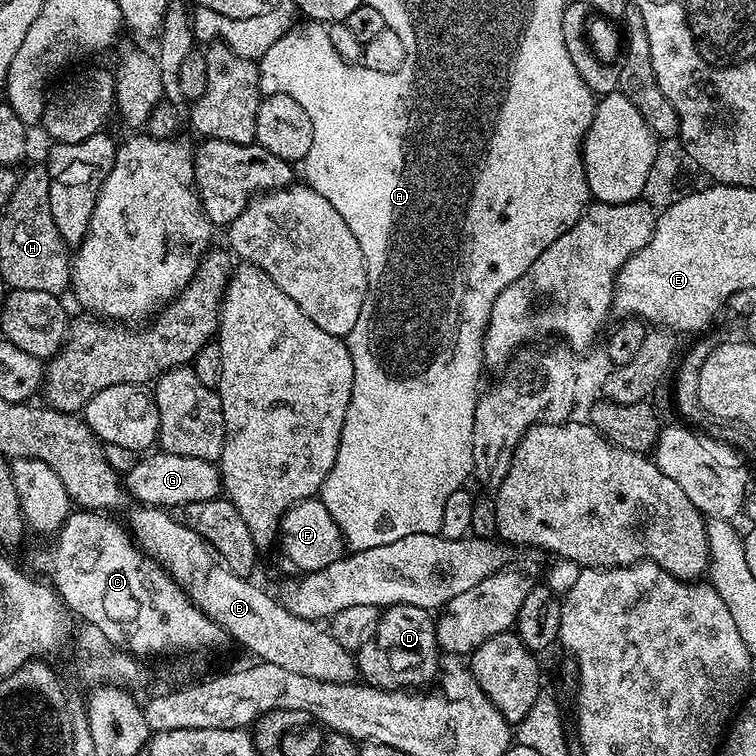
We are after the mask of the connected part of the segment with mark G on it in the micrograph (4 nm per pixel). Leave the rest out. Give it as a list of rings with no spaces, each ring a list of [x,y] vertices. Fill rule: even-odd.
[[[153,451],[140,460],[128,476],[123,477],[122,483],[131,499],[137,505],[165,510],[178,510],[190,502],[206,502],[215,500],[221,495],[219,467],[213,461],[202,458],[182,458],[182,454]]]

